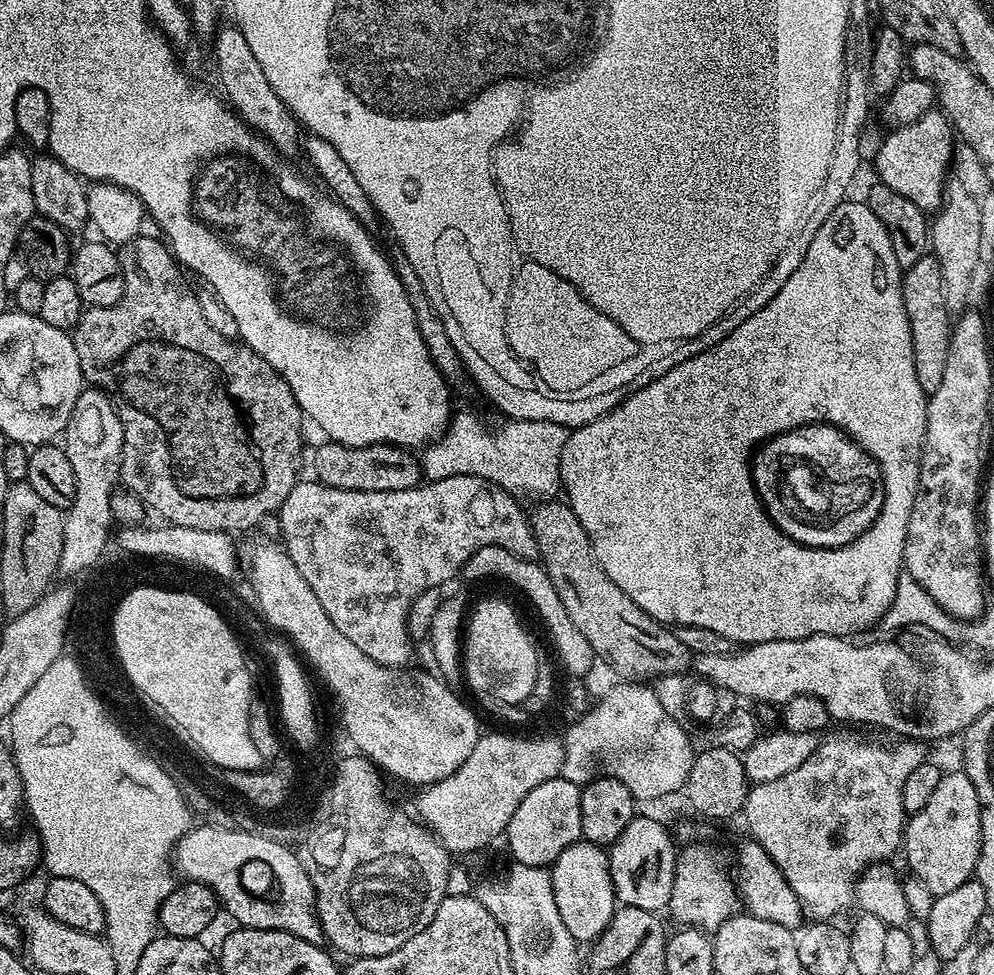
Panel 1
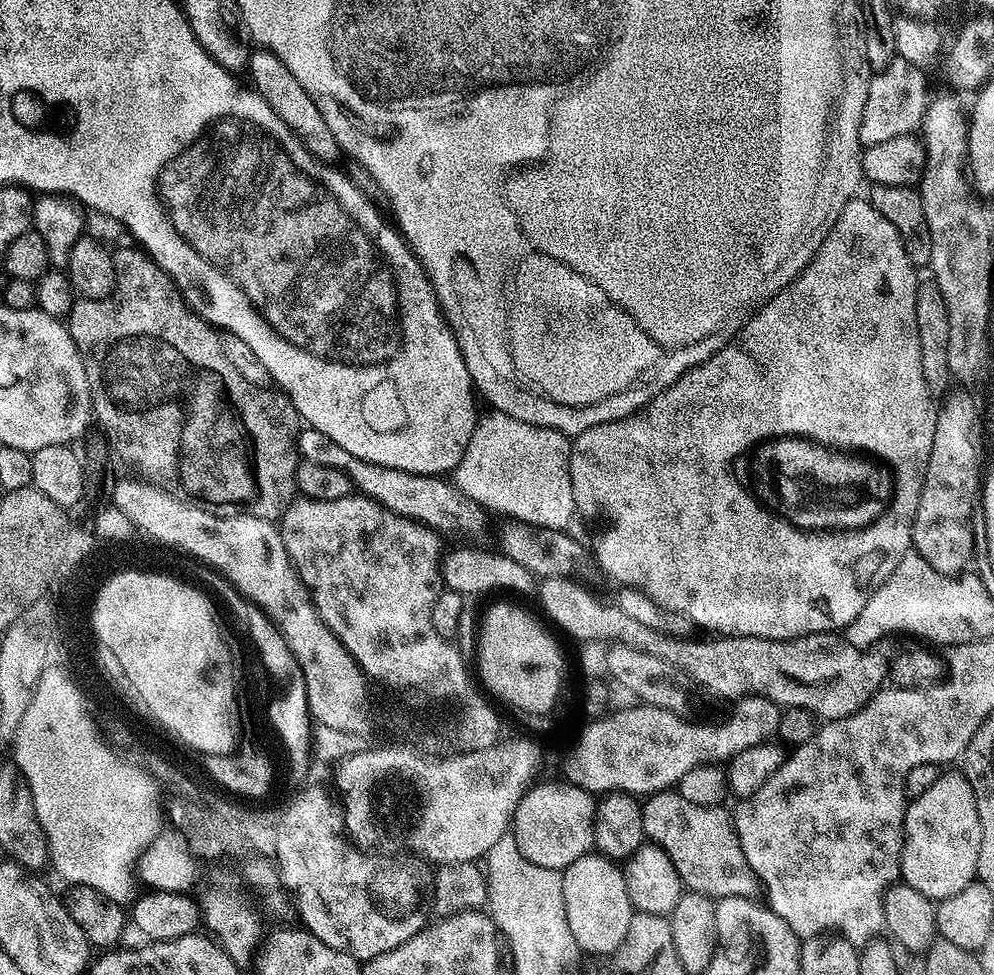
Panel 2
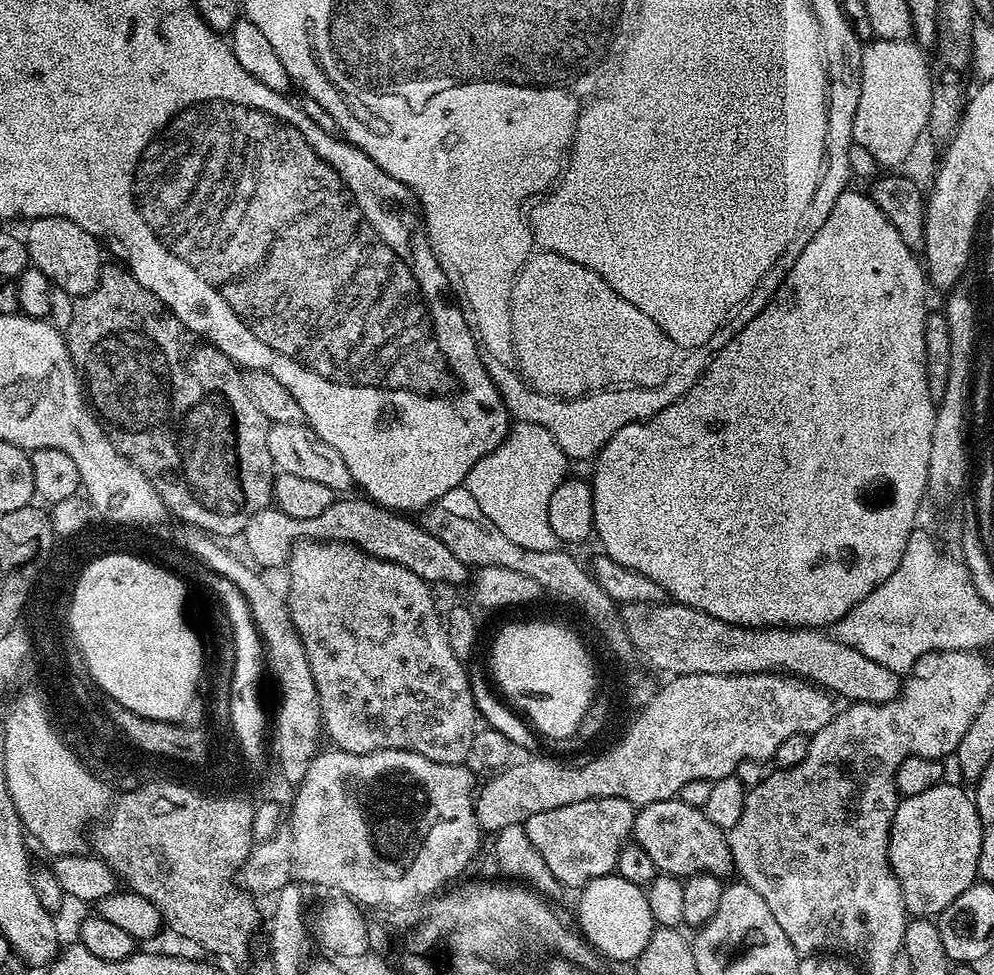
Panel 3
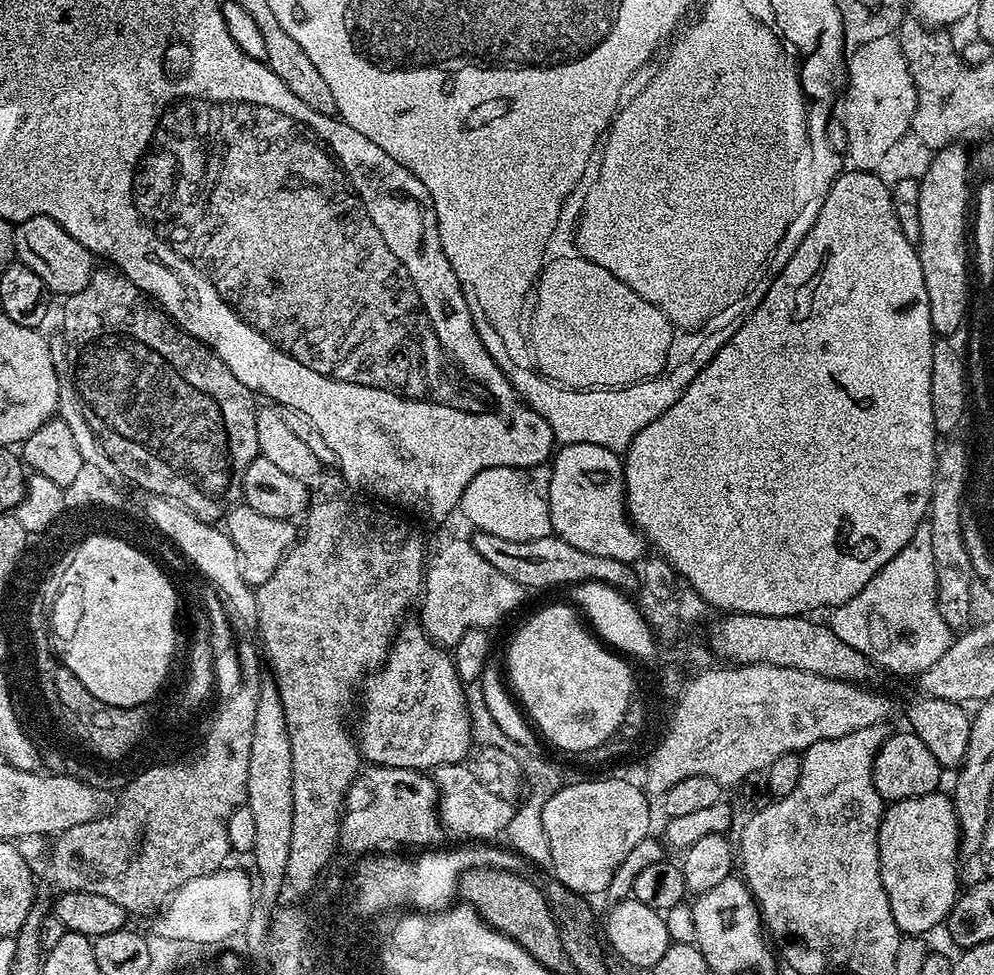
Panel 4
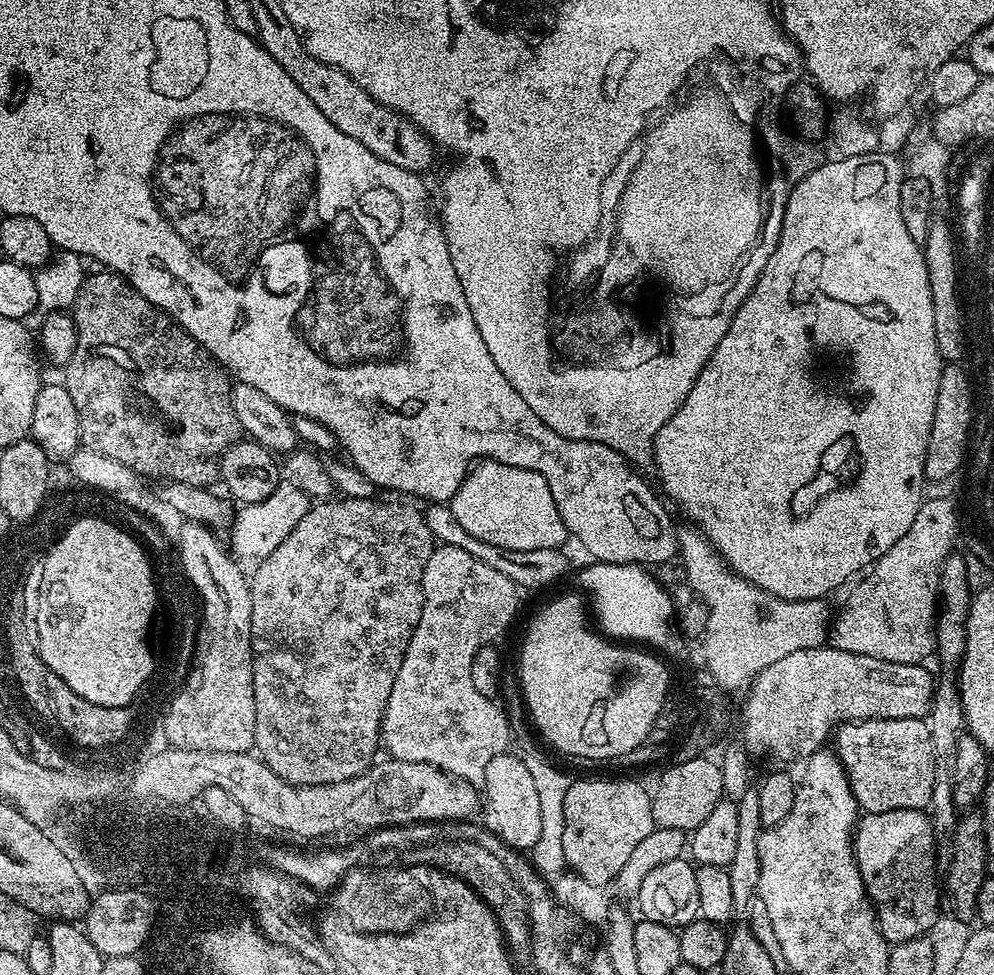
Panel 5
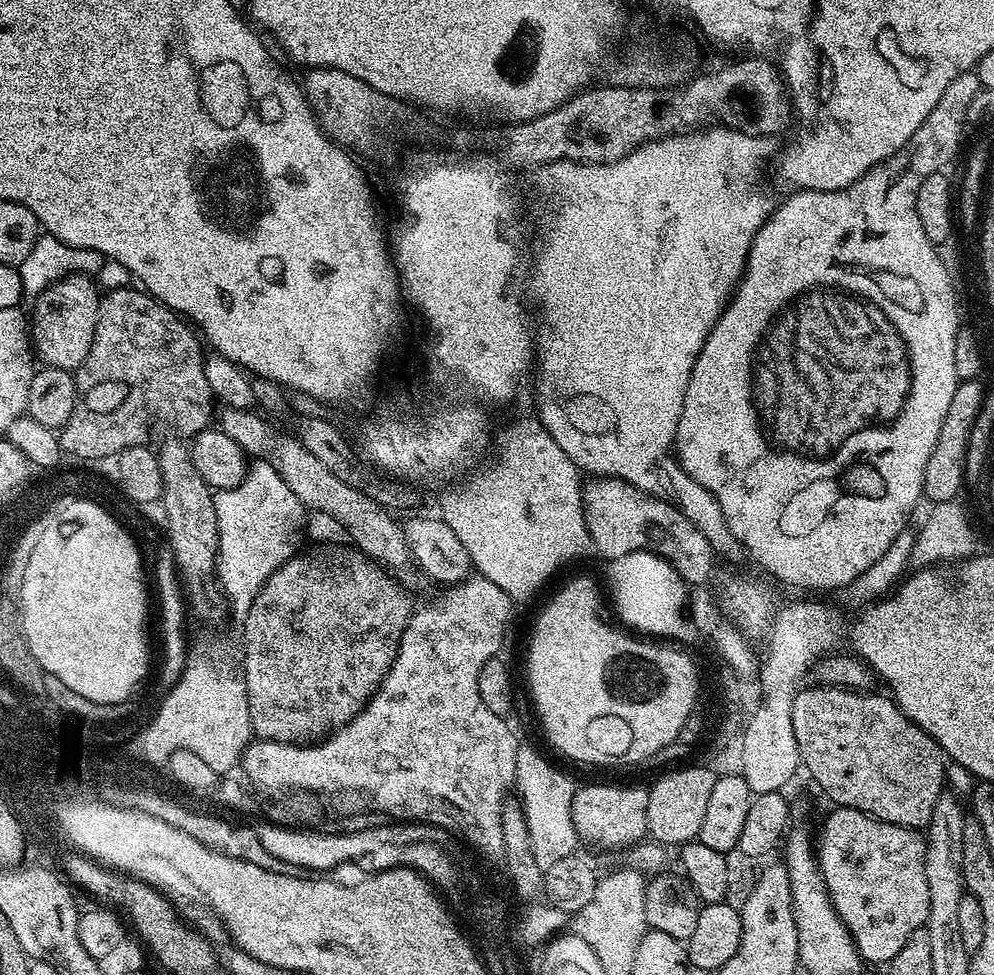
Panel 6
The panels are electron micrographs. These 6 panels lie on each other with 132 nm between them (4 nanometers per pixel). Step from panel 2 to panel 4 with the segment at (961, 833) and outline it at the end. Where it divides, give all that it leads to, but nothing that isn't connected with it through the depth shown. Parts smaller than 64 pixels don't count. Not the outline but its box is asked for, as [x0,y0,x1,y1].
[878,790,960,937]

